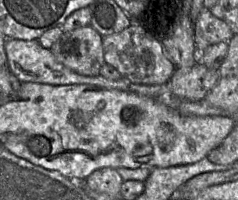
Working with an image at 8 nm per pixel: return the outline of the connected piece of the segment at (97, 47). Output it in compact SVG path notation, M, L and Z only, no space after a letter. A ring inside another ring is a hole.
M85 26L63 35L50 48L58 62L83 76L98 76L105 64L103 37L92 27Z

